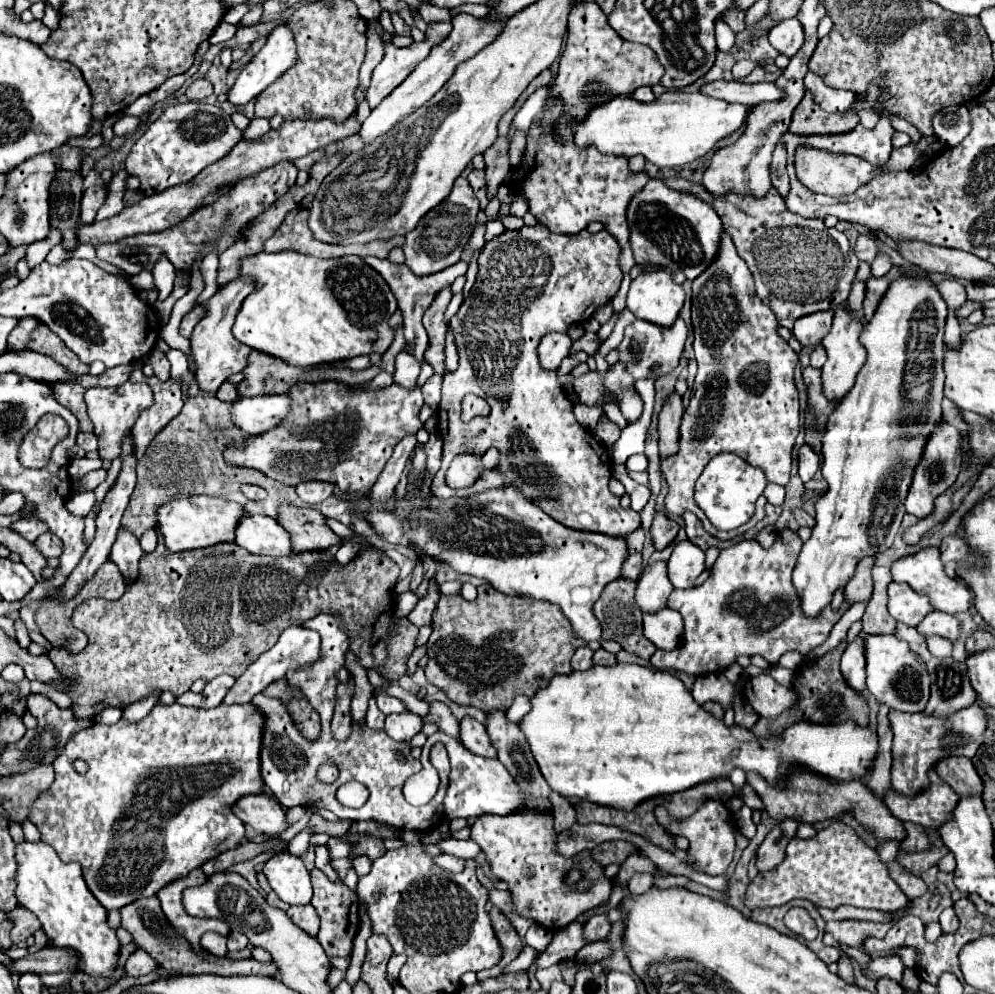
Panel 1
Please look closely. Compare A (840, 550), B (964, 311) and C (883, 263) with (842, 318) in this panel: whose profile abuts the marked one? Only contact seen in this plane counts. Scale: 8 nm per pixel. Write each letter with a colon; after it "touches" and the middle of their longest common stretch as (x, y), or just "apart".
A: touches (859, 370)
B: apart
C: apart

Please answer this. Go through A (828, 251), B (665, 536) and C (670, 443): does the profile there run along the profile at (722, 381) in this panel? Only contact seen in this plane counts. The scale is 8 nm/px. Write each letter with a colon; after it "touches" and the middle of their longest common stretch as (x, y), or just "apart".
A: touches (752, 277)
B: touches (669, 515)
C: touches (678, 435)

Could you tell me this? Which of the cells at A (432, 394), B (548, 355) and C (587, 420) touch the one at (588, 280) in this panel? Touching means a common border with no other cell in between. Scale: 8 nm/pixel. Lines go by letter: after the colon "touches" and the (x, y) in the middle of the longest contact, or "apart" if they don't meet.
A: touches (441, 391)
B: touches (539, 344)
C: touches (578, 421)

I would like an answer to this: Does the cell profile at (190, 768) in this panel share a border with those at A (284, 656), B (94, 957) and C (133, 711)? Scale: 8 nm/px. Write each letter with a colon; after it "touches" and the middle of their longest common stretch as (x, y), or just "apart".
A: touches (235, 703)
B: touches (81, 872)
C: touches (141, 718)

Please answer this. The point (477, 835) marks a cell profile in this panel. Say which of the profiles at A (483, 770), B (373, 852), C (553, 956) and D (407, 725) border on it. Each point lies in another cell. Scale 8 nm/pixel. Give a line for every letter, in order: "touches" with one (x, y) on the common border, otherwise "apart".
A: touches (515, 813)
B: apart
C: touches (565, 926)
D: apart

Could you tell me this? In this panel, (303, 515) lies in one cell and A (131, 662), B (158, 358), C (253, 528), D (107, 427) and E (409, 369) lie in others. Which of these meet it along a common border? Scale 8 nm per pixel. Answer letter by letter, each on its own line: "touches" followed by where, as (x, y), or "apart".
A: touches (311, 551)
B: apart
C: touches (288, 533)
D: apart
E: apart

